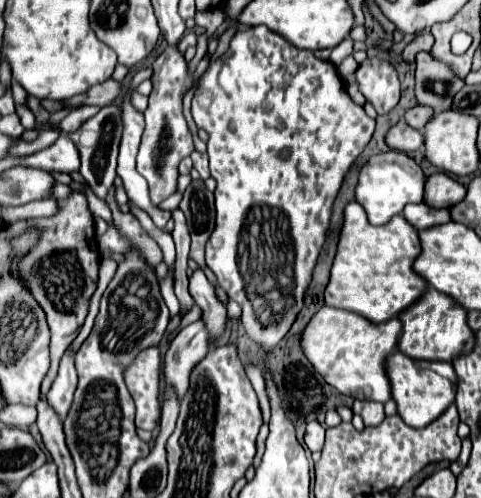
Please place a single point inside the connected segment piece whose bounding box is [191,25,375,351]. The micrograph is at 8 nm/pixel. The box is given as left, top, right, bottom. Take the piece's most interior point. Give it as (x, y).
(283, 132)

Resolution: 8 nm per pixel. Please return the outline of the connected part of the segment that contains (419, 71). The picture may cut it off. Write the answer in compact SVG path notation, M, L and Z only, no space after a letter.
M427 51L415 55L415 97L421 105L429 105L437 113L449 111L453 97L463 85L465 81L459 79L447 63Z

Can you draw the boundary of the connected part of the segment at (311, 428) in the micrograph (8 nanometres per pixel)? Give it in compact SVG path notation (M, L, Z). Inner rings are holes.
M311 421L305 431L305 445L309 447L309 451L321 451L323 443L325 443L325 429L317 421Z

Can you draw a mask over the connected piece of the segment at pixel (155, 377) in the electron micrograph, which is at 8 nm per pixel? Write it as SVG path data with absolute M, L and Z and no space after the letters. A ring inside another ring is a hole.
M157 347L141 351L135 361L123 371L123 379L137 403L135 425L153 431L161 417L161 353Z

